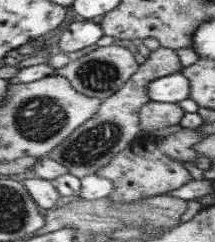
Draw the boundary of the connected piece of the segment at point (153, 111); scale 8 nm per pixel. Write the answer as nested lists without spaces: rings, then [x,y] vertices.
[[[150,100],[138,111],[140,128],[150,131],[178,125],[184,113],[184,109],[177,103],[160,103]]]

